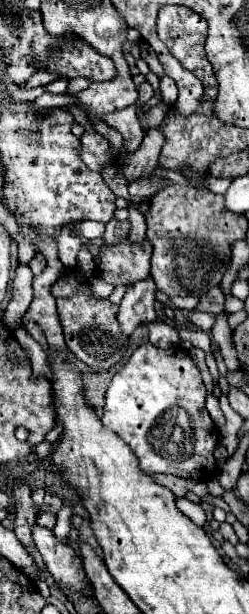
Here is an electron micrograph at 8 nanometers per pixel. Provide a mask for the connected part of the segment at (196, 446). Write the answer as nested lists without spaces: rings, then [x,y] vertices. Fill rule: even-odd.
[[[145,343],[137,347],[129,357],[129,361],[113,375],[105,393],[101,423],[131,447],[131,451],[139,459],[139,467],[143,473],[147,475],[167,473],[185,479],[209,481],[217,473],[213,449],[219,441],[219,431],[205,409],[205,395],[207,389],[203,385],[201,373],[185,347],[175,345],[175,347],[159,349],[151,343]]]

